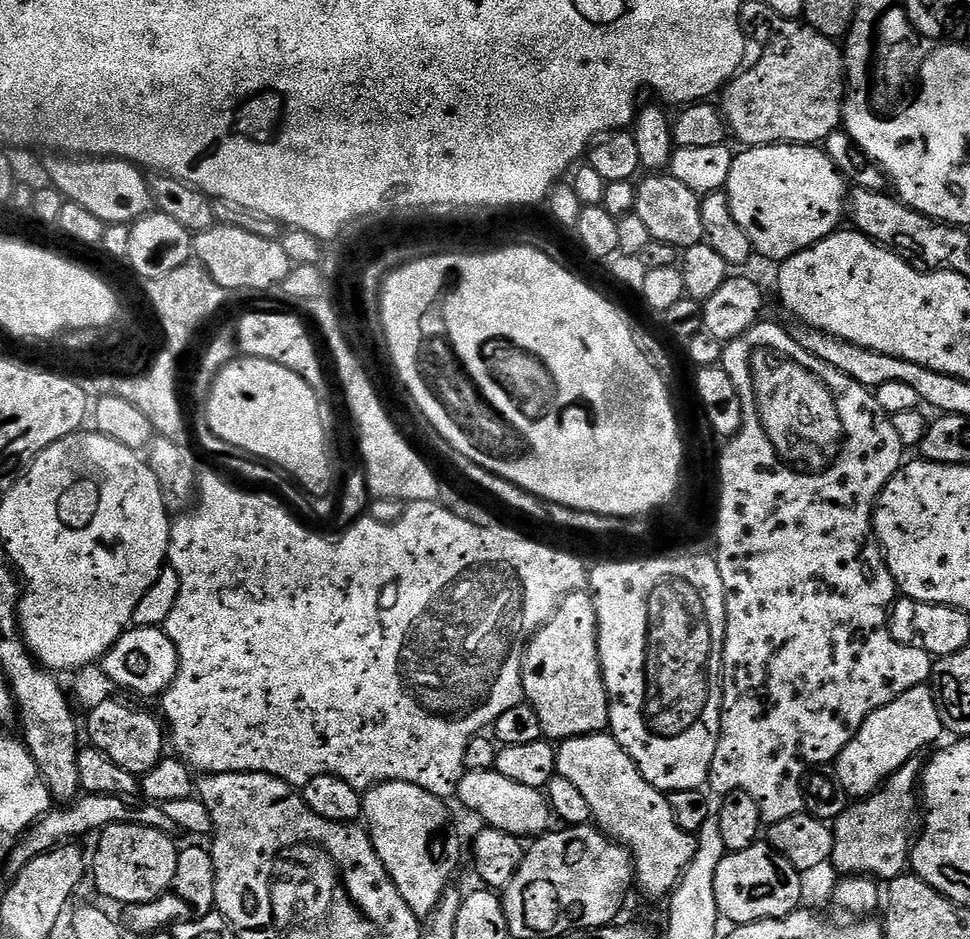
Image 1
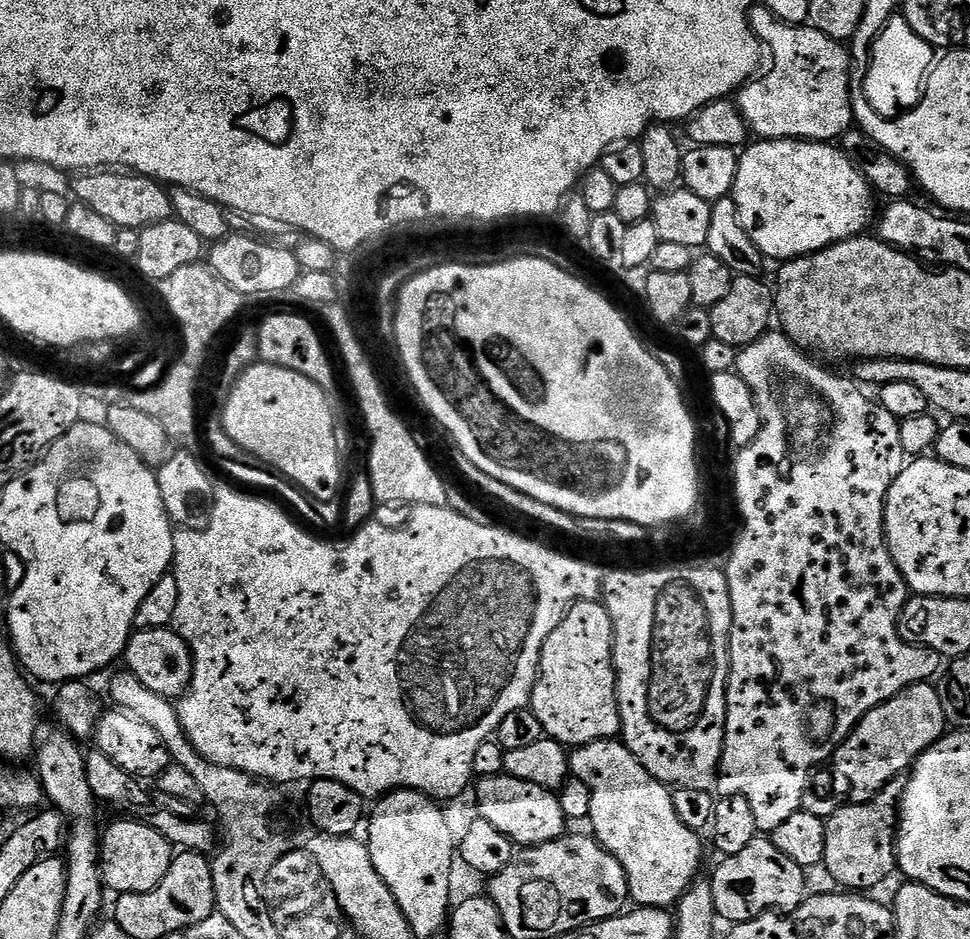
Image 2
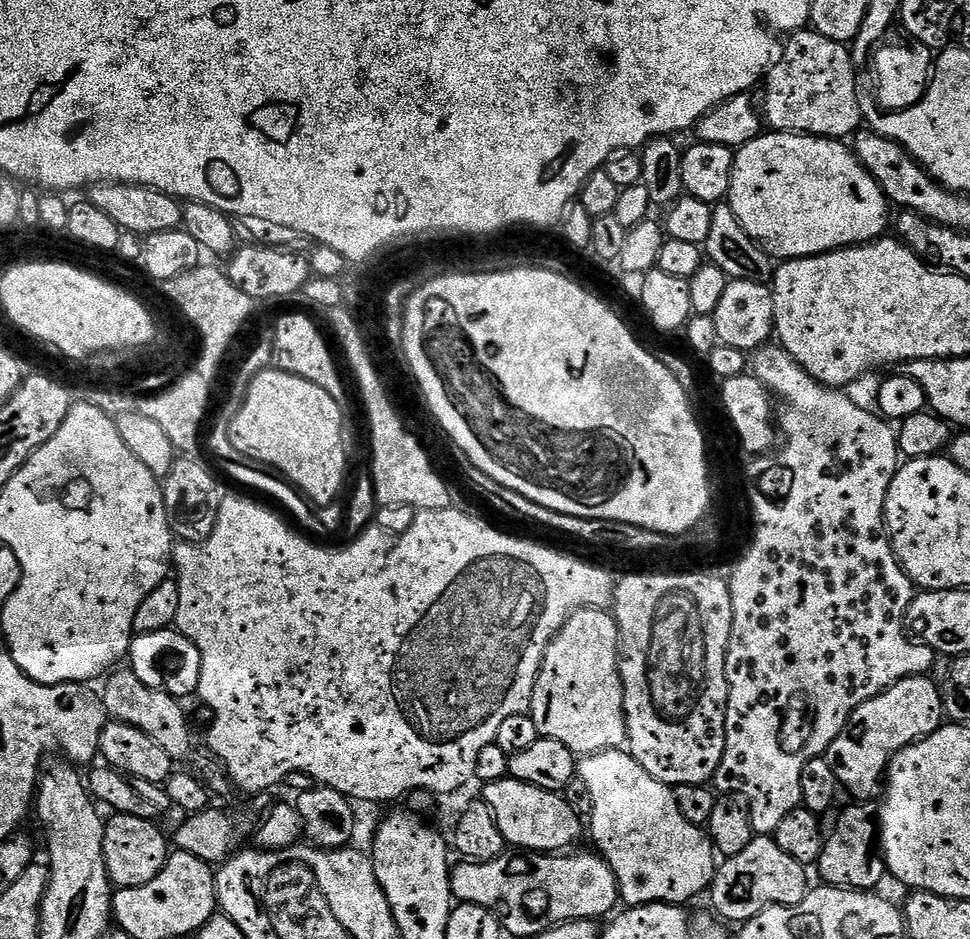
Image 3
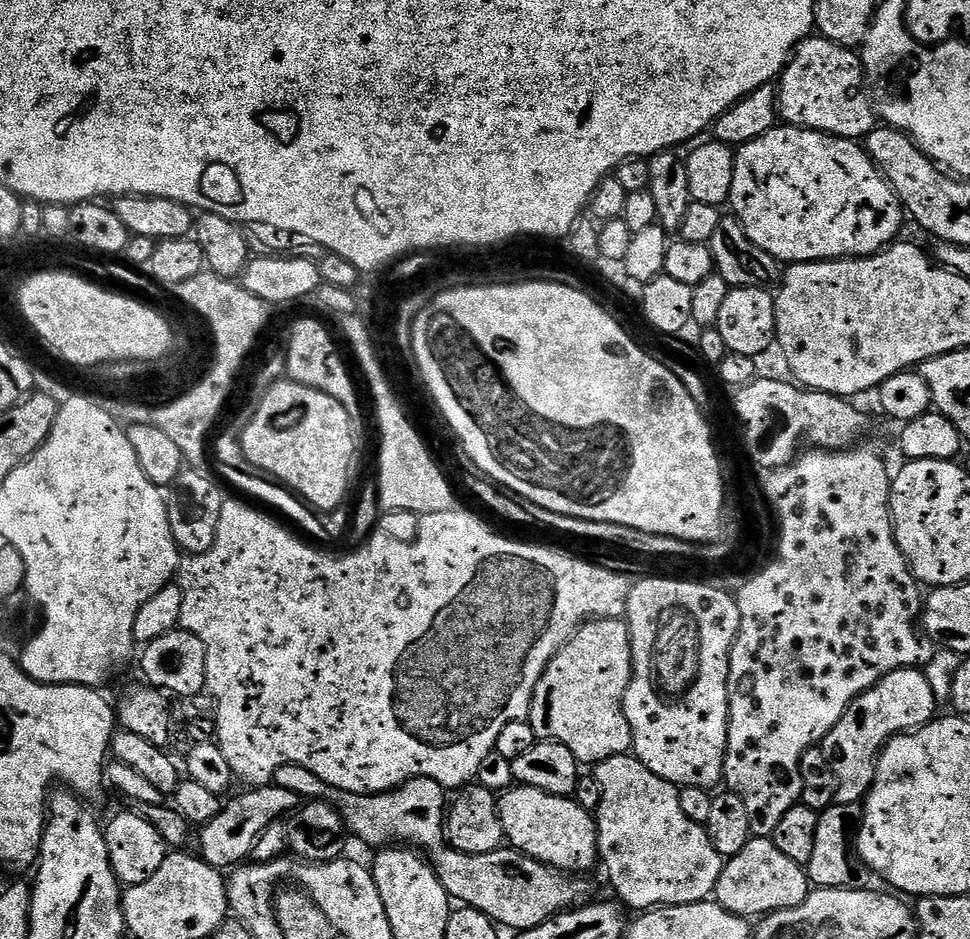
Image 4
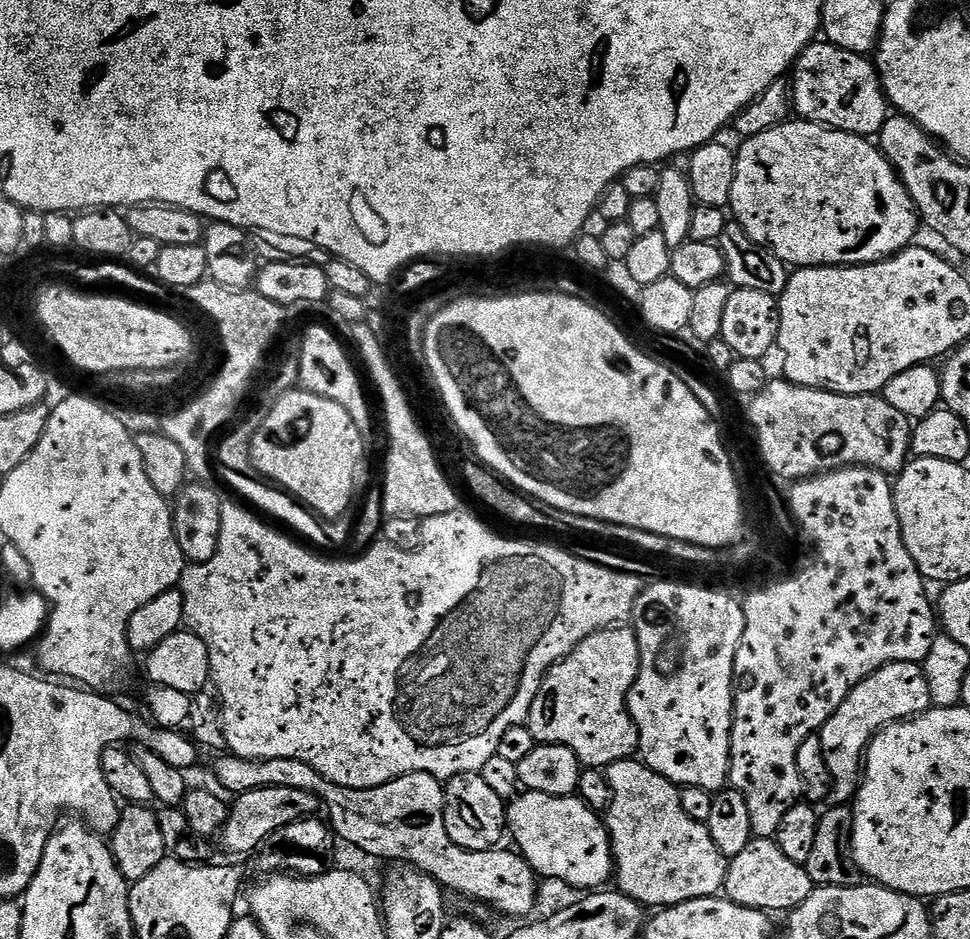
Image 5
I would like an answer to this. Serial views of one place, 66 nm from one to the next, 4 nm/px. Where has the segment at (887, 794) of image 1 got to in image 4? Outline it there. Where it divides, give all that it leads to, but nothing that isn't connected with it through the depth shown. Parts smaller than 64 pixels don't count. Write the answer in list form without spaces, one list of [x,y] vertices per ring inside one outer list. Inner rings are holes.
[[[860,804],[830,805],[818,818],[818,835],[814,837],[814,851],[810,862],[806,865],[808,882],[813,889],[833,888],[834,890],[865,890],[874,880],[871,868],[864,865],[863,860],[856,855],[854,845],[856,833],[862,819]]]

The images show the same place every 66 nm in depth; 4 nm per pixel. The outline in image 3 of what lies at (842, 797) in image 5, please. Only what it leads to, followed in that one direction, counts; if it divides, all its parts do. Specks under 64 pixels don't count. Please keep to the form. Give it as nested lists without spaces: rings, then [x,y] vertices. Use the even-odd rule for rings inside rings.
[[[923,675],[899,680],[882,694],[870,698],[870,702],[862,702],[862,706],[850,714],[842,734],[830,742],[826,753],[830,770],[834,770],[841,789],[857,788],[860,792],[867,788],[879,789],[888,771],[888,763],[903,748],[934,734],[934,730],[945,723],[941,685],[928,679],[932,678]]]

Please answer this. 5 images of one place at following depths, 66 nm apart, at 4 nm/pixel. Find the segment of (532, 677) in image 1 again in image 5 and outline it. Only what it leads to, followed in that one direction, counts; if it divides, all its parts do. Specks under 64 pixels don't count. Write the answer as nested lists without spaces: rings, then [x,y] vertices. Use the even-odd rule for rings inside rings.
[[[617,626],[590,634],[590,638],[578,642],[572,653],[544,675],[526,721],[530,734],[534,734],[537,744],[561,744],[574,750],[581,765],[589,768],[606,770],[614,762],[633,759],[640,747],[640,735],[628,712],[628,695],[639,669],[640,651],[635,628]]]

